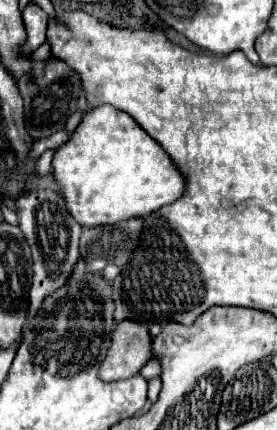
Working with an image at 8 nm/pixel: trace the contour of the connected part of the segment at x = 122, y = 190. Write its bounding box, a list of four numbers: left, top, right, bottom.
[52,104,186,228]

